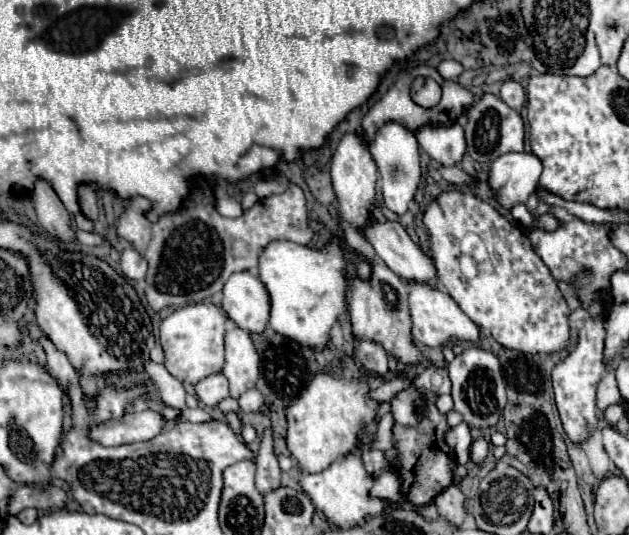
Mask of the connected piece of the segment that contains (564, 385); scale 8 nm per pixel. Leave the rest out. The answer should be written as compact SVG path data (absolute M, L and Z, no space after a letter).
M585 318L583 326L579 328L577 346L553 368L553 388L555 400L559 408L559 416L563 422L565 432L573 442L583 442L593 430L597 430L597 414L595 414L595 392L599 380L605 376L605 362L603 362L603 342L605 342L605 318Z

